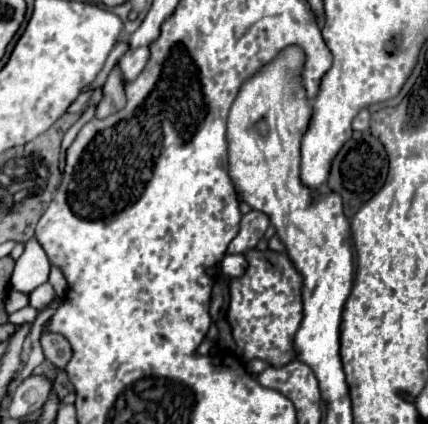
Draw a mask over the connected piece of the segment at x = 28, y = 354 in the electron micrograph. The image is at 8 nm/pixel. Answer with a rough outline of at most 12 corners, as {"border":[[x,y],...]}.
{"border":[[31,326],[17,372],[28,377],[45,360],[40,346],[42,326]]}

